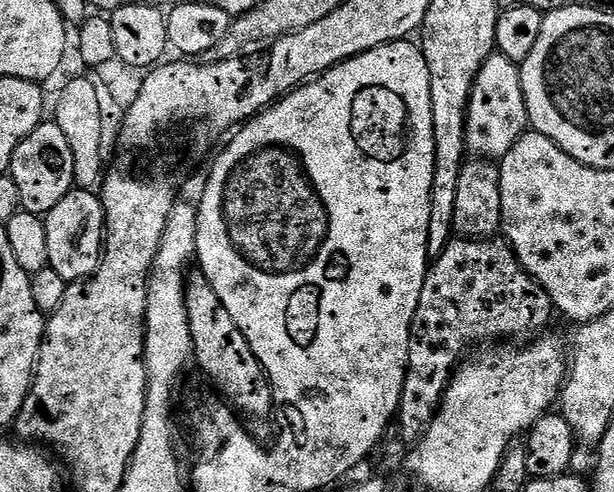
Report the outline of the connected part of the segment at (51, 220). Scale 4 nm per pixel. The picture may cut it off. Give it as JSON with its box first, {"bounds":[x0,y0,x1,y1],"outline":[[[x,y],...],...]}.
{"bounds":[43,189,104,283],"outline":[[[73,189],[43,216],[46,225],[46,242],[50,257],[48,266],[65,279],[66,283],[78,283],[89,279],[100,267],[100,258],[104,256],[104,201],[95,190]]]}

